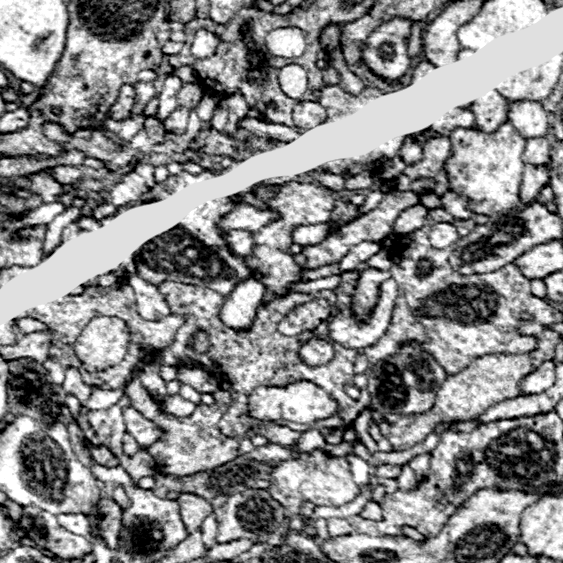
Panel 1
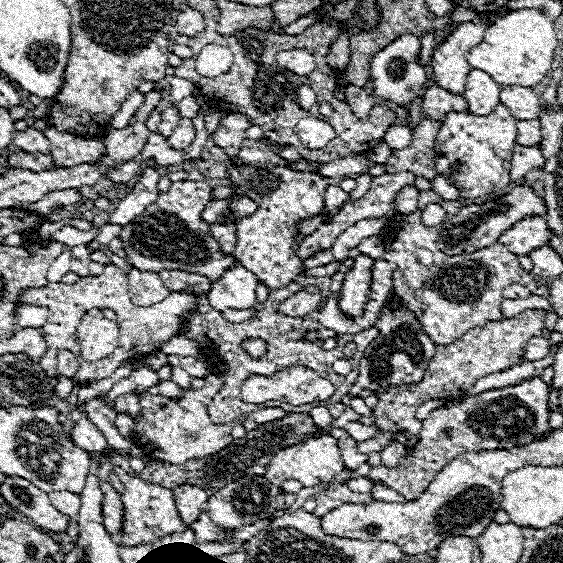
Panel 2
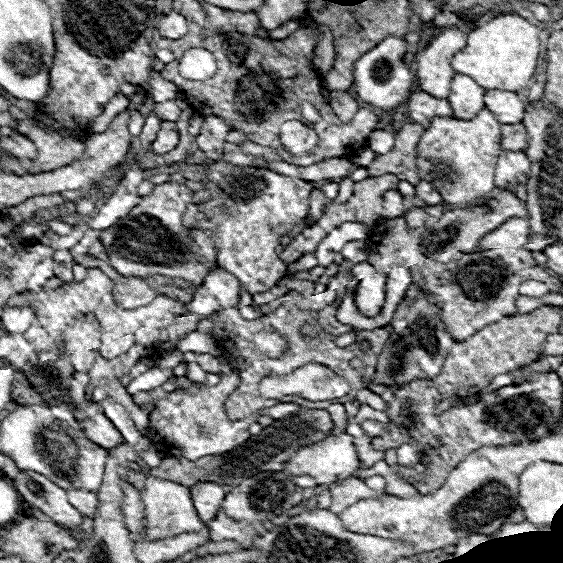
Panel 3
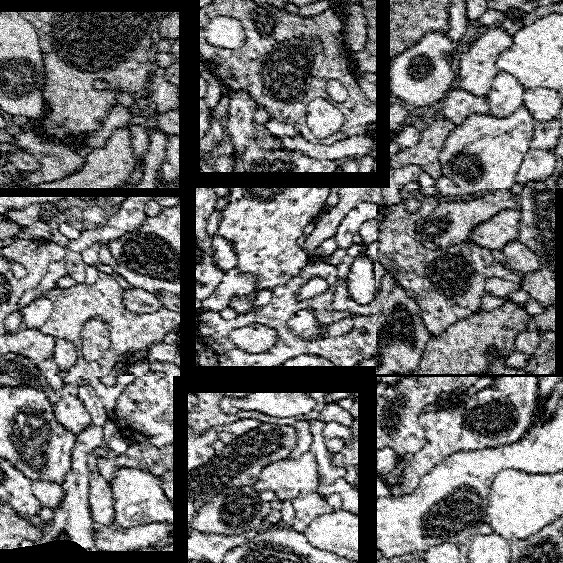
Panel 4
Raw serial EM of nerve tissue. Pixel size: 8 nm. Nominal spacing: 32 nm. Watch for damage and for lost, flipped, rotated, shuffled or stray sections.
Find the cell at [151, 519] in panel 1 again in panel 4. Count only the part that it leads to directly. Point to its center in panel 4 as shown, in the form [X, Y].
[140, 502]

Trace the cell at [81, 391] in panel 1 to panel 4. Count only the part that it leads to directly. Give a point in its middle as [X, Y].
[66, 356]

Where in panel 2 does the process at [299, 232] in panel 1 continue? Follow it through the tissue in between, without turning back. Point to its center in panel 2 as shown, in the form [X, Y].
[312, 224]

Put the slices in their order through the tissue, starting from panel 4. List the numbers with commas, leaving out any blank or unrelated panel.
4, 3, 2, 1

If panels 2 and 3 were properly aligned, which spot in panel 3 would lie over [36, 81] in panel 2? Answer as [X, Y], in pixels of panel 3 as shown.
[20, 84]

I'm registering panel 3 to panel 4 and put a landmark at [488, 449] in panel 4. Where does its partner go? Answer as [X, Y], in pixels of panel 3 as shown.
[514, 443]

